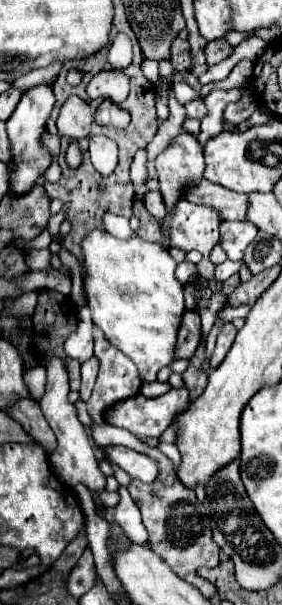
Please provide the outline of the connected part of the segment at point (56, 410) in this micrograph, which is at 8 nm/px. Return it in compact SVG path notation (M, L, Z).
M53 357L47 363L47 391L45 391L43 399L39 401L43 415L45 415L47 423L51 425L51 429L53 429L53 433L57 437L57 449L55 449L55 453L49 455L51 469L55 471L59 481L69 485L69 487L75 487L75 483L81 481L91 491L103 491L105 489L105 475L97 467L97 459L93 455L93 447L91 447L91 443L89 443L89 439L85 435L83 425L77 419L73 403L69 403L69 399L67 399L67 393L69 393L67 371L63 367L63 361Z

